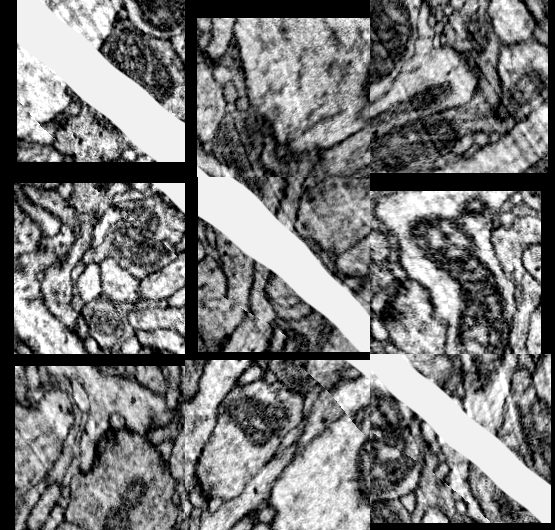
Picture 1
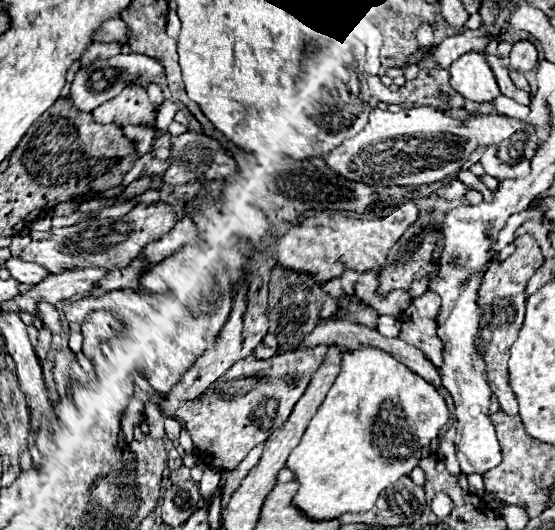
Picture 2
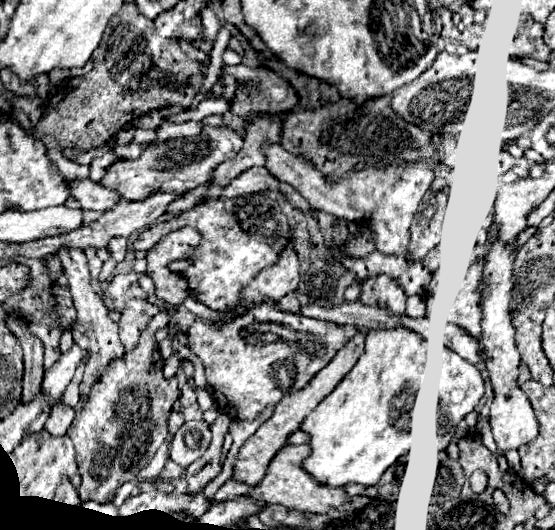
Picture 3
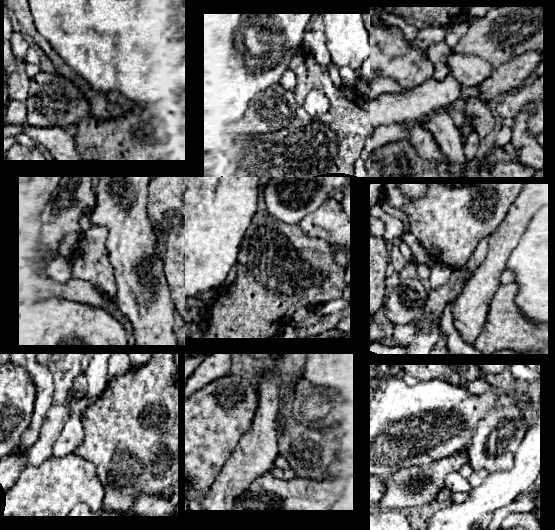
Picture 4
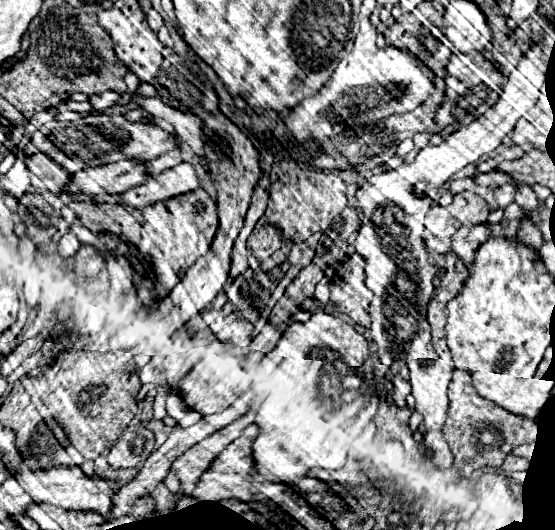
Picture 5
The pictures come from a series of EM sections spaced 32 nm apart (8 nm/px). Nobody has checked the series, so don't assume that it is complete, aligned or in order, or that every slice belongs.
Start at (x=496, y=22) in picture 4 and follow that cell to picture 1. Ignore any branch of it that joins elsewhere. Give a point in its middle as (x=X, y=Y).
(x=143, y=248)

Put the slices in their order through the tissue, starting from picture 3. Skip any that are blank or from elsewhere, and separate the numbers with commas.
3, 2, 4, 5, 1

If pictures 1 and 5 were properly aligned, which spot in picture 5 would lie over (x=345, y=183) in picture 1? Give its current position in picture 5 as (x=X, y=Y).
(x=306, y=178)

